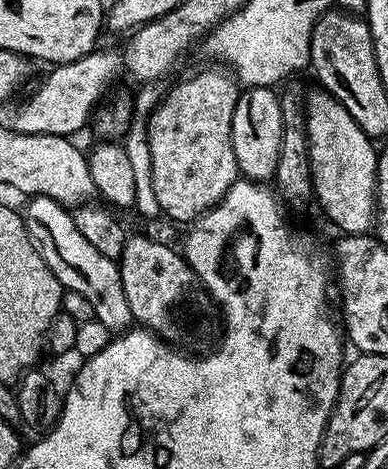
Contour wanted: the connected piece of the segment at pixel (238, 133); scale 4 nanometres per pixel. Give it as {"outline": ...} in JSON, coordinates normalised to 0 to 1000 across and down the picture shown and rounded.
{"outline":[[[637,188],[616,205],[608,237],[598,258],[598,318],[608,322],[608,348],[616,371],[626,380],[668,390],[698,384],[722,339],[722,313],[727,311],[727,220],[719,200],[706,200],[704,188]]]}

